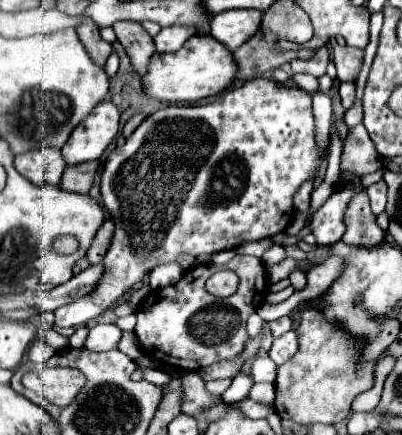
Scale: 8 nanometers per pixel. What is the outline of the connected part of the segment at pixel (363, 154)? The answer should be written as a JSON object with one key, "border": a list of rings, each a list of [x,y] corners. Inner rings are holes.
{"border":[[[358,124],[356,128],[350,128],[344,144],[344,152],[342,152],[340,170],[364,176],[364,174],[376,172],[376,168],[382,168],[382,166],[374,144],[368,140],[368,134],[364,132],[364,126]]]}

